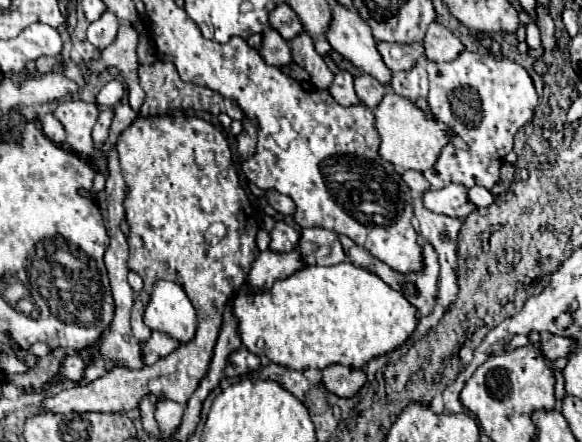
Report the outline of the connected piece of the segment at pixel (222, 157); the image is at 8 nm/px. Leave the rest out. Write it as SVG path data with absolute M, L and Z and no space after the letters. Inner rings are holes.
M138 116L120 136L116 142L116 150L120 156L120 168L124 180L128 184L128 198L126 198L126 220L130 224L128 246L130 246L130 260L128 266L132 272L144 278L144 288L140 292L140 300L144 304L150 302L150 294L158 280L170 280L174 284L182 284L186 296L194 304L198 312L198 332L196 338L186 344L186 348L176 348L170 356L164 356L152 366L142 366L140 370L130 368L114 368L104 378L90 382L86 386L76 386L72 390L64 390L56 396L46 398L44 410L46 412L128 412L140 406L142 398L154 394L158 400L174 400L186 404L188 398L198 388L200 380L206 376L214 346L218 340L218 332L222 326L224 306L230 300L232 292L248 278L254 260L258 258L260 250L256 246L258 234L258 220L252 212L250 200L246 190L240 186L238 172L232 160L232 150L226 136L210 122L198 116L162 116L162 118L142 118ZM212 222L222 222L228 228L228 234L218 244L208 244L204 232Z

